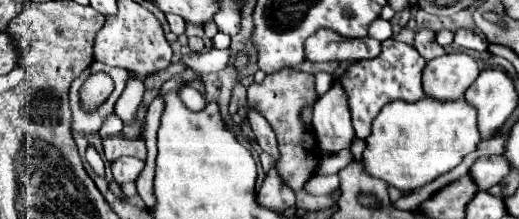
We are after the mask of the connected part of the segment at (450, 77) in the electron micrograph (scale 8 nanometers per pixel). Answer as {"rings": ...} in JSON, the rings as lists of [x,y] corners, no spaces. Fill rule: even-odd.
{"rings":[[[450,53],[426,63],[422,71],[422,89],[426,97],[438,101],[462,99],[464,91],[478,77],[480,65],[466,53]]]}

